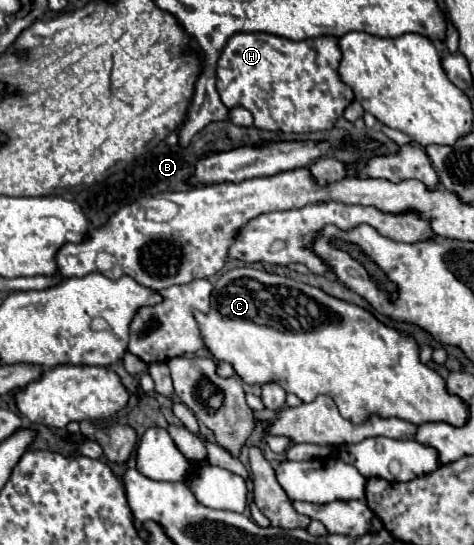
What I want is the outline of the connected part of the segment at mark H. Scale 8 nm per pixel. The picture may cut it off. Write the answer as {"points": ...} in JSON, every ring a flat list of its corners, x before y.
{"points":[[236,33,218,57,216,89,228,109,248,109,258,129,282,133,328,131,354,101,352,89,340,79,340,59,342,51,332,35,292,41,270,33]]}

